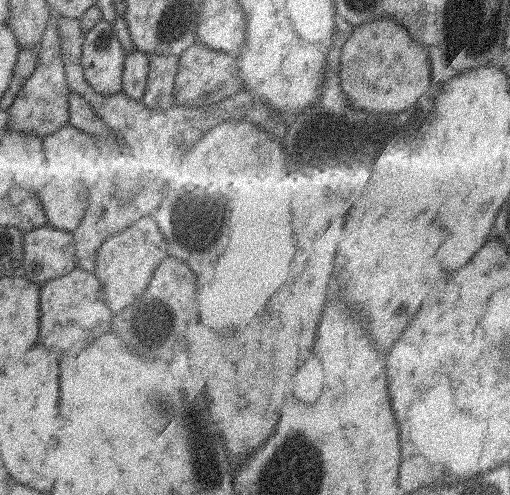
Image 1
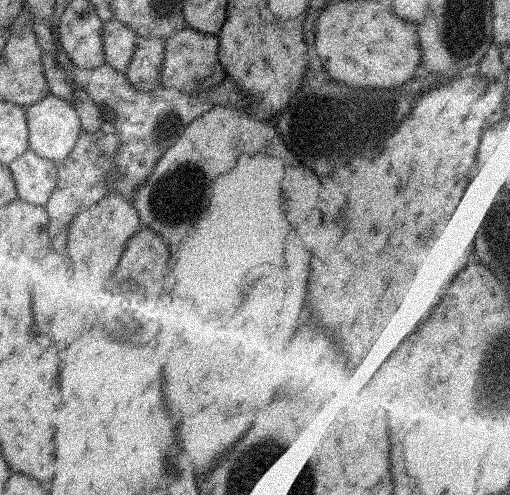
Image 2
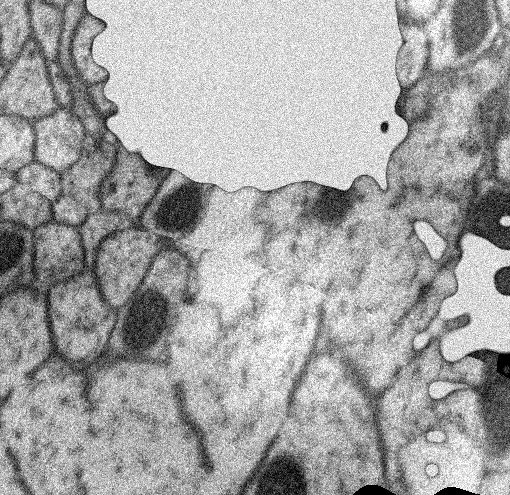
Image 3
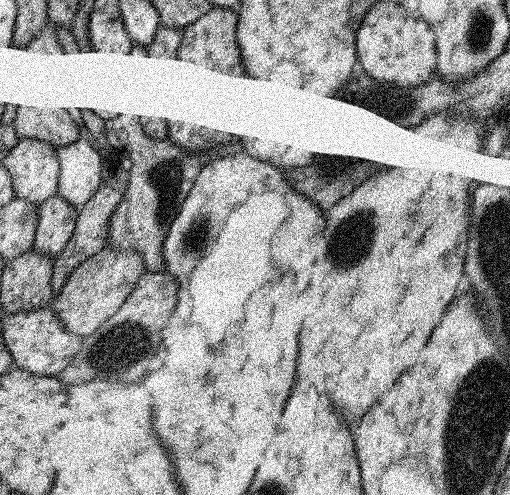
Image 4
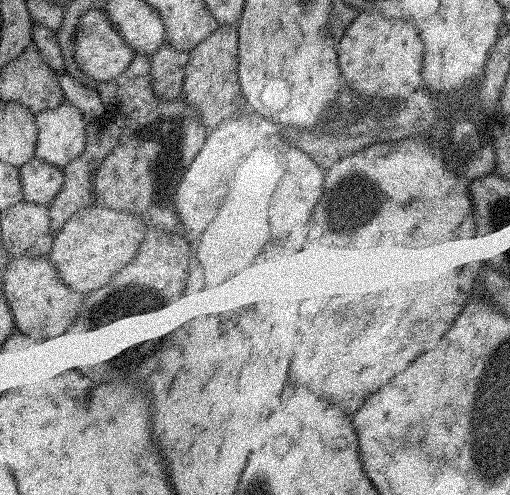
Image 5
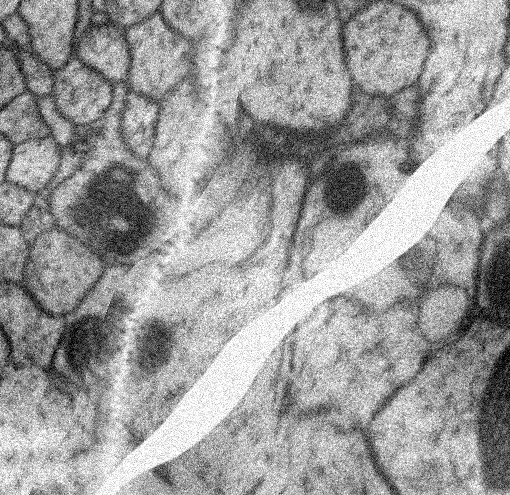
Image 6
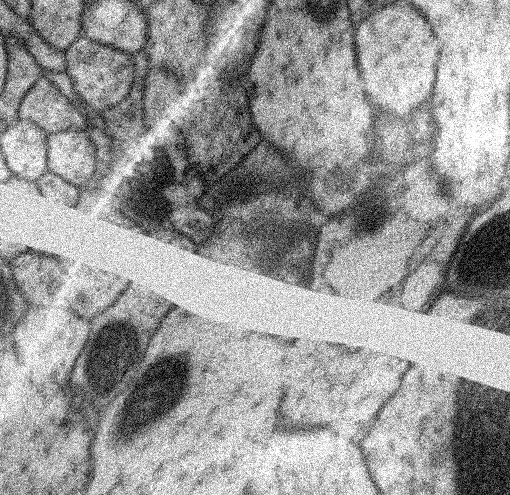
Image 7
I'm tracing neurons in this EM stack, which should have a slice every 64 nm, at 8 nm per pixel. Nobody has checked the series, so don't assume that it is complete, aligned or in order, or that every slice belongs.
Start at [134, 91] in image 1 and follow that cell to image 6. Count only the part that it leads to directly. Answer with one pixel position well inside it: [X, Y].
[103, 46]

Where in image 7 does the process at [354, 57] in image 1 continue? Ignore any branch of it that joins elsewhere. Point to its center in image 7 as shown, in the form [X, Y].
[399, 49]

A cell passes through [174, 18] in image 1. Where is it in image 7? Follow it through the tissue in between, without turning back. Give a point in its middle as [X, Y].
[178, 38]

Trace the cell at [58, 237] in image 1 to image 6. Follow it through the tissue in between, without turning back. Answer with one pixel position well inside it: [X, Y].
[6, 250]

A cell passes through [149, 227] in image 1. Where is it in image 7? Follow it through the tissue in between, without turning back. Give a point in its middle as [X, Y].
[96, 278]

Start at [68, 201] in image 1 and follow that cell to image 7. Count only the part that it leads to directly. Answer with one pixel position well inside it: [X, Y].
[59, 194]

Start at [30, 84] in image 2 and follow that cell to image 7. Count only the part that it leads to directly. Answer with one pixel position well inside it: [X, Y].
[46, 107]

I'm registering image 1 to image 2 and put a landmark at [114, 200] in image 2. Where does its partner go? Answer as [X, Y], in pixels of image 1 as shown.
[140, 226]

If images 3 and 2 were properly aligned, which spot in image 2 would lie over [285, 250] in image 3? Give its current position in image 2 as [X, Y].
[299, 261]

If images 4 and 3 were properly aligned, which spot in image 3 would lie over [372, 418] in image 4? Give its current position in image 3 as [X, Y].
[393, 396]

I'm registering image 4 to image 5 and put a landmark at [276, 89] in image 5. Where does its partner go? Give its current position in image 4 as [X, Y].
[284, 75]

